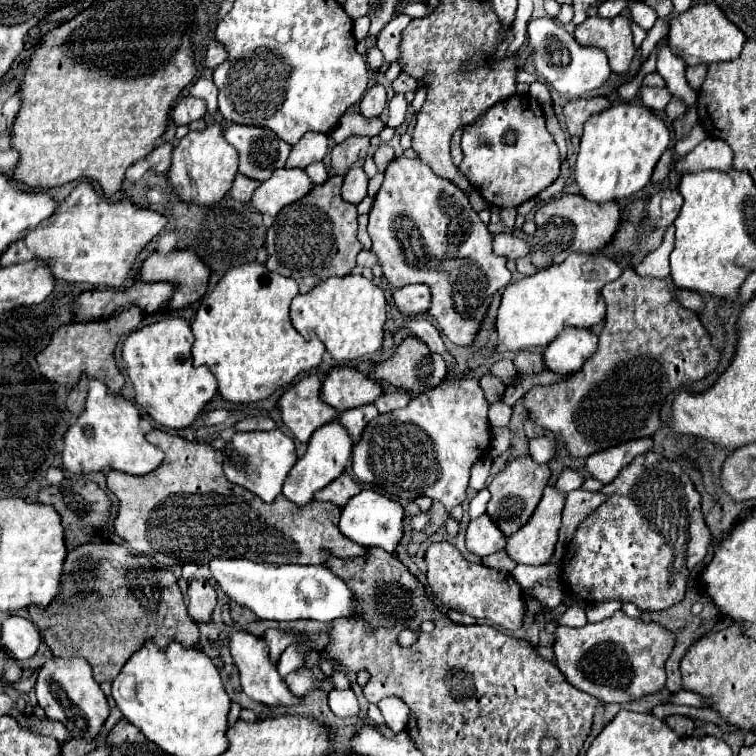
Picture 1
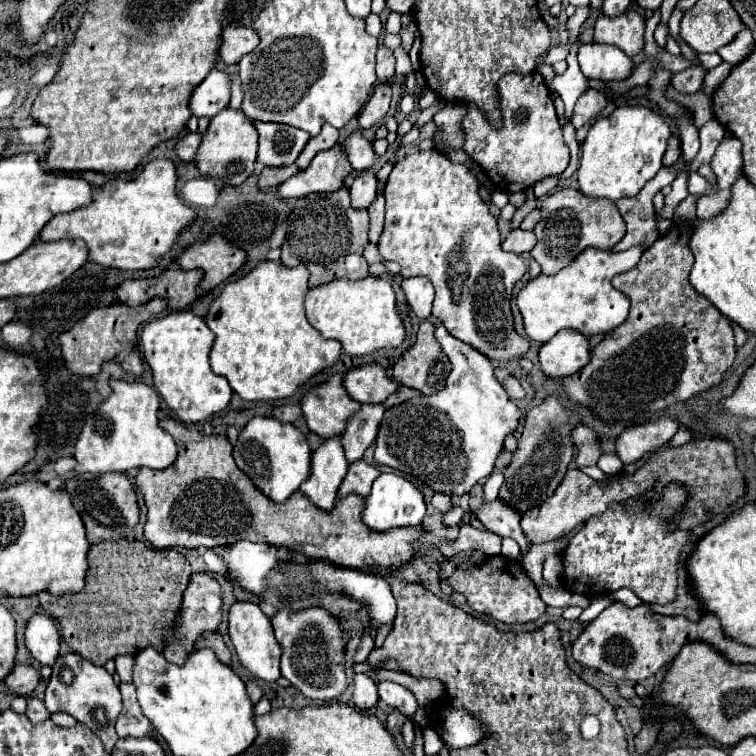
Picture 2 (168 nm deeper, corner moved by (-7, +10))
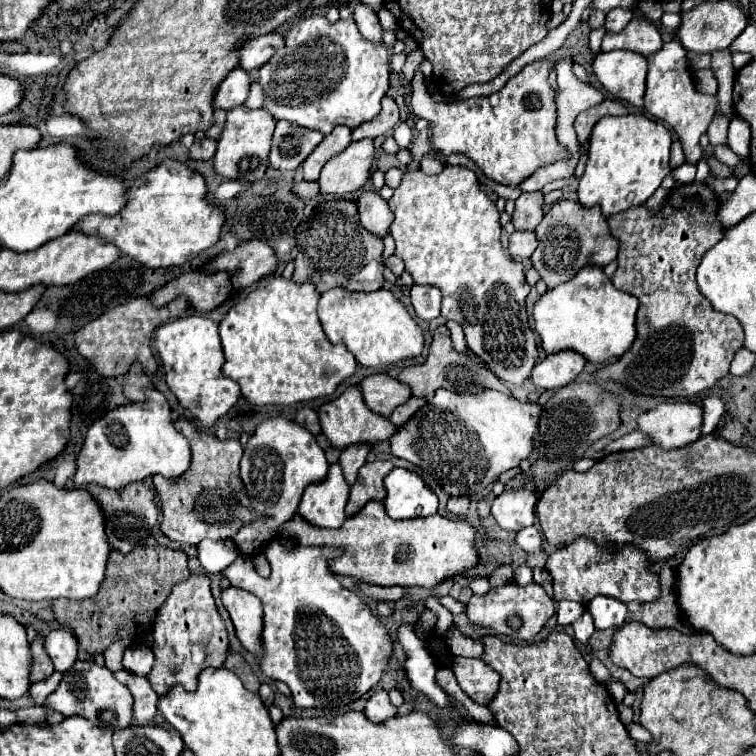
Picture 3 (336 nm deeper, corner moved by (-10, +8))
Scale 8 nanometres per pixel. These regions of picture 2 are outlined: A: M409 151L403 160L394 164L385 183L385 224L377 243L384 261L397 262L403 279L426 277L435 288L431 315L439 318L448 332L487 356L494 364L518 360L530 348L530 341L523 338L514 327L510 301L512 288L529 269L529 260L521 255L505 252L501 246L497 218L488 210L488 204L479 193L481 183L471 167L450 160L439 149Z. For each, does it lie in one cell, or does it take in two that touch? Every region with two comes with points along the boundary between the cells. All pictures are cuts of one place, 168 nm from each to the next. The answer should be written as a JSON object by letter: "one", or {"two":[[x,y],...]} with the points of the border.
{"A":"one"}

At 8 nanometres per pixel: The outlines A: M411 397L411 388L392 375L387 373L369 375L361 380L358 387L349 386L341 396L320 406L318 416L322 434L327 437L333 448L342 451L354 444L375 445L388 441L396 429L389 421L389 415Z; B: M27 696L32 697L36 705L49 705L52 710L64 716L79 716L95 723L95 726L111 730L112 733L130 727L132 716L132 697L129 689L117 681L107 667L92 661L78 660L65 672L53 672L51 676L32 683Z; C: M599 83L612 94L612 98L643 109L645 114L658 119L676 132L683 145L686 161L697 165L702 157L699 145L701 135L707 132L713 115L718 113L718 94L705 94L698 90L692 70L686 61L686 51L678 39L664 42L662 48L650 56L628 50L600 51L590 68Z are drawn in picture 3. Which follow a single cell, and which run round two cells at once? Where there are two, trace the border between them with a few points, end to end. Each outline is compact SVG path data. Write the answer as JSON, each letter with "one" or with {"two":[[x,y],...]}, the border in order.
{"A":{"two":[[358,386],[362,401],[376,413],[387,417]]},"B":{"two":[[62,673],[57,686],[45,698],[46,704]]},"C":{"two":[[646,57],[647,72],[643,95],[643,109]]}}

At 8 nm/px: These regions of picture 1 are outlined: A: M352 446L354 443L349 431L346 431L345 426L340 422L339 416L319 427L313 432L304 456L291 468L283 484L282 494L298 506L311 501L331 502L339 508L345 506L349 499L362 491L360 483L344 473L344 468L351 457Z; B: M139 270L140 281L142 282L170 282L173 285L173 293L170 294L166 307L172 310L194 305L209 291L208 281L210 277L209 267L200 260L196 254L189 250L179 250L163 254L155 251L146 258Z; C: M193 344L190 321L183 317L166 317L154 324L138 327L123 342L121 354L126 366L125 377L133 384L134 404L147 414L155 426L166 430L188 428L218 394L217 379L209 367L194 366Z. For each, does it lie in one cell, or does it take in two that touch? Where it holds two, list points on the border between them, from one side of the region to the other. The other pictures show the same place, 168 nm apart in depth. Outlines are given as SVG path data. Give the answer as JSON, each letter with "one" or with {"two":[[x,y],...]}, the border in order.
{"A":{"two":[[343,473],[320,489],[317,489],[311,496],[312,500]]},"B":"one","C":"one"}

